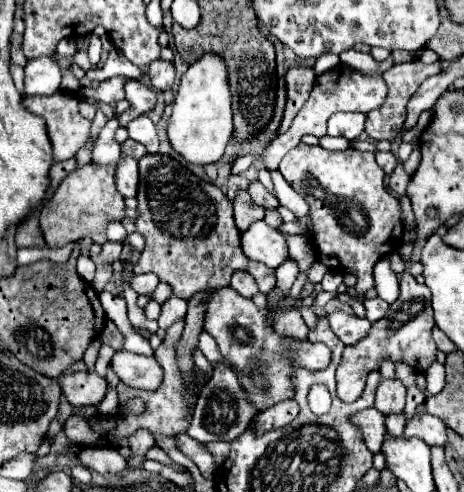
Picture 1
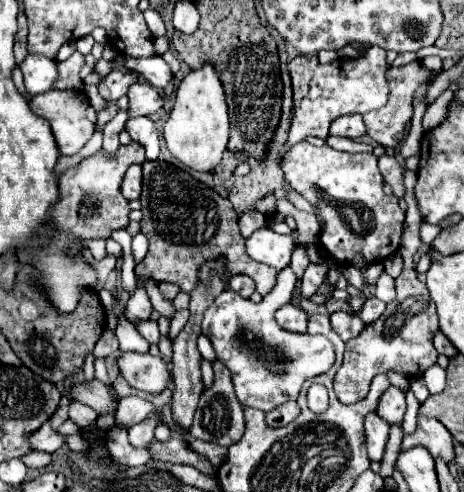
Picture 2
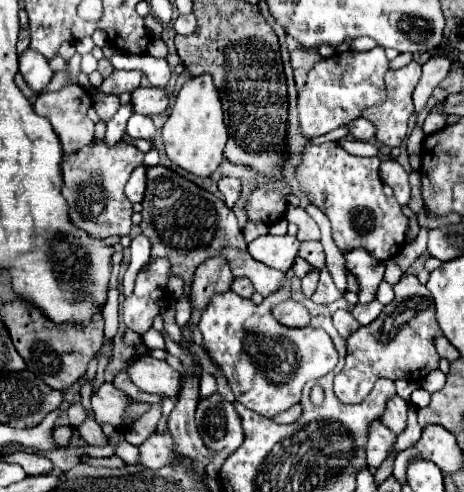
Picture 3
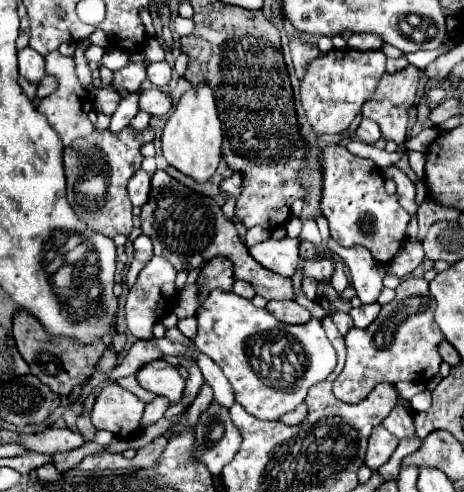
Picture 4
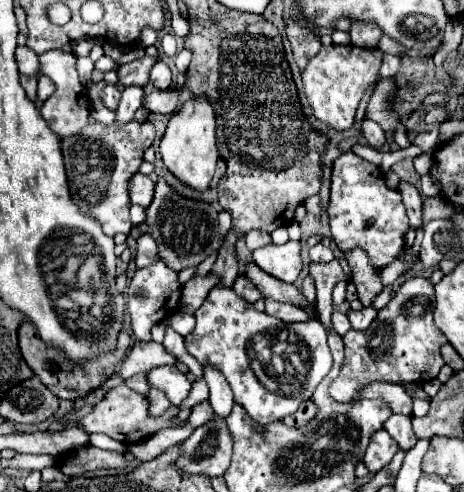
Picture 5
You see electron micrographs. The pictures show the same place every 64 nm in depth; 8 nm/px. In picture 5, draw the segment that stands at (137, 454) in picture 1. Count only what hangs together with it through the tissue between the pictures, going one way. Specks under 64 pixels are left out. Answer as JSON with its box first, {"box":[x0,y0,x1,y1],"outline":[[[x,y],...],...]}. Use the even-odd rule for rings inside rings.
{"box":[148,388,170,416],"outline":[[[150,388],[150,394],[148,394],[148,400],[150,400],[150,416],[162,416],[168,408],[170,408],[170,402],[168,398],[164,396],[164,392],[156,390],[156,388]]]}

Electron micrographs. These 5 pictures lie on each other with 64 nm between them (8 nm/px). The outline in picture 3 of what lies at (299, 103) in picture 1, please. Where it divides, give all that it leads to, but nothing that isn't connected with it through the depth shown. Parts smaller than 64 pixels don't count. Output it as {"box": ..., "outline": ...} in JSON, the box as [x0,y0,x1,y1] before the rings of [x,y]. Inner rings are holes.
{"box":[290,50,320,92],"outline":[[[294,50],[290,58],[292,58],[292,68],[294,68],[296,90],[300,92],[306,86],[306,74],[320,60],[320,54],[316,50]]]}

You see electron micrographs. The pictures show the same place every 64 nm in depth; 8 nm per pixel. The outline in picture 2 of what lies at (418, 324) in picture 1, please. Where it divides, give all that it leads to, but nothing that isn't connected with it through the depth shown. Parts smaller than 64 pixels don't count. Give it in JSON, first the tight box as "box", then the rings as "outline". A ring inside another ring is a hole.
{"box":[334,170,438,404],"outline":[[[404,170],[402,182],[406,190],[404,200],[408,204],[408,210],[406,210],[402,246],[398,252],[404,258],[404,270],[396,278],[396,298],[386,306],[384,316],[380,316],[380,320],[366,326],[366,330],[356,340],[346,342],[344,362],[338,368],[334,378],[334,392],[342,404],[354,404],[362,400],[368,394],[370,382],[376,374],[382,374],[386,370],[396,370],[400,374],[410,374],[410,378],[414,378],[414,376],[422,376],[428,366],[436,364],[438,352],[432,346],[432,336],[438,330],[438,316],[426,284],[416,278],[414,260],[412,260],[412,256],[420,246],[420,224],[422,224],[422,218],[418,214],[418,204],[412,192],[416,184],[416,172]]]}

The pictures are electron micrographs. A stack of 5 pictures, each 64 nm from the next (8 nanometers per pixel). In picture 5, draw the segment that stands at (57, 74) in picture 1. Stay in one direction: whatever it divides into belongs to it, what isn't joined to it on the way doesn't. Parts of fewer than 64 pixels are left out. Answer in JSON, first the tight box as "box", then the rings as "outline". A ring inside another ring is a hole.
{"box":[16,46,40,76],"outline":[[[18,46],[16,48],[16,62],[18,70],[22,76],[40,76],[40,60],[34,50],[28,46]]]}

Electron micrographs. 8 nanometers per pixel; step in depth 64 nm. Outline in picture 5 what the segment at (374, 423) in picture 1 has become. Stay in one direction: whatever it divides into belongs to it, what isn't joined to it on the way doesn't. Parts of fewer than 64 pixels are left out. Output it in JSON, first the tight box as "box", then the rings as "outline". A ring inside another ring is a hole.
{"box":[364,428,398,474],"outline":[[[382,428],[372,434],[372,440],[370,440],[366,456],[364,456],[364,464],[372,474],[376,474],[382,466],[386,466],[392,460],[392,456],[396,452],[398,452],[396,440],[392,440],[392,436]]]}

